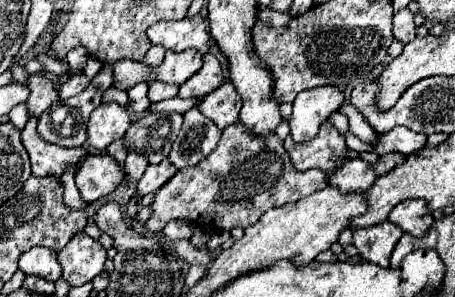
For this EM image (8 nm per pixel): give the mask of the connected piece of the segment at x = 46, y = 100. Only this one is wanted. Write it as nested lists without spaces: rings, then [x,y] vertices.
[[[44,73],[30,75],[28,85],[30,85],[30,97],[26,99],[26,105],[28,105],[30,115],[40,117],[48,107],[54,107],[60,103],[56,85]]]

